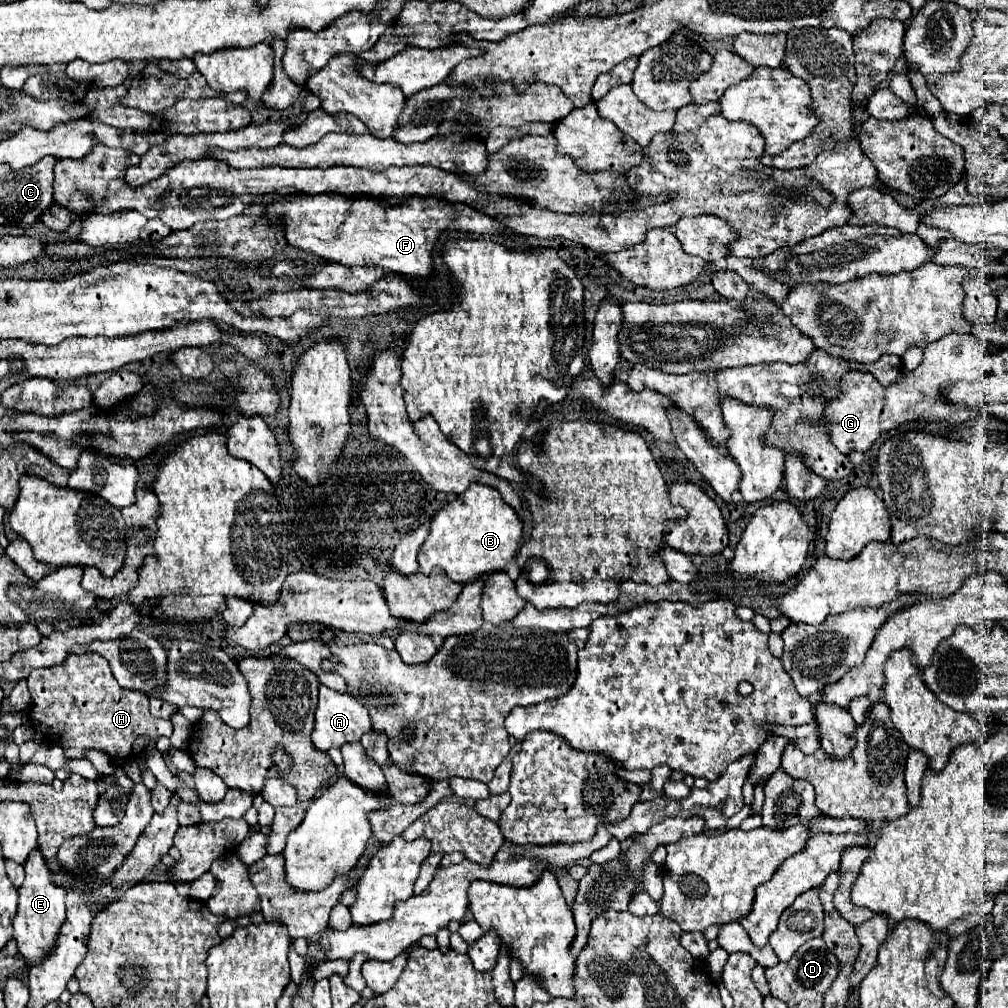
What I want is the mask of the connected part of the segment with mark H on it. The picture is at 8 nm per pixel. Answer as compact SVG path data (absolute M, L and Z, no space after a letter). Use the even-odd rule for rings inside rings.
M72 653L60 665L34 669L26 681L32 695L28 713L34 729L56 741L66 757L82 757L86 749L100 749L120 763L132 755L132 743L138 735L150 739L172 735L170 719L152 717L144 693L122 689L100 653Z

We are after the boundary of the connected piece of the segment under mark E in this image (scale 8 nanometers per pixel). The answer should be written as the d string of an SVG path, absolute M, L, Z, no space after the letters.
M34 849L34 853L30 853L30 857L24 863L24 869L26 869L26 879L18 889L20 903L12 923L14 923L14 939L18 943L20 953L26 957L28 965L34 965L50 951L60 931L60 925L66 917L66 905L64 905L66 889L54 883L54 873L50 871L48 861L42 859L40 849Z

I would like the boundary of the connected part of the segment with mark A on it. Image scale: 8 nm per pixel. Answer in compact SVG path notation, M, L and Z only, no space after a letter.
M320 685L320 697L318 697L318 707L316 707L316 721L314 721L314 731L312 731L312 743L320 751L328 751L332 747L340 747L344 743L360 741L364 733L368 733L372 727L368 709L350 693L338 693L332 691L324 685Z

